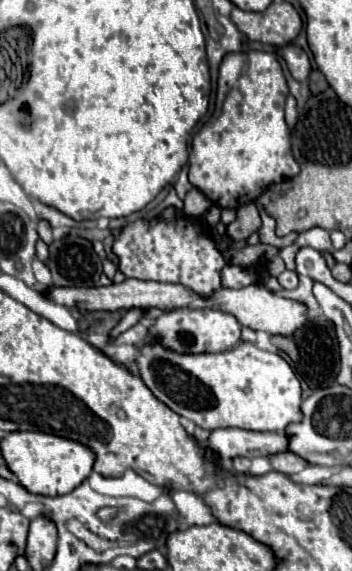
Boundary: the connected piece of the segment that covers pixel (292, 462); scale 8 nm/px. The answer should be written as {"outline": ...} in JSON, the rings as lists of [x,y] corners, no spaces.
{"outline":[[[293,452],[275,454],[275,456],[271,458],[271,464],[273,464],[273,468],[275,468],[275,470],[285,472],[285,474],[297,474],[297,472],[301,472],[303,468],[311,466],[305,458],[297,456],[297,454],[293,454]]]}

